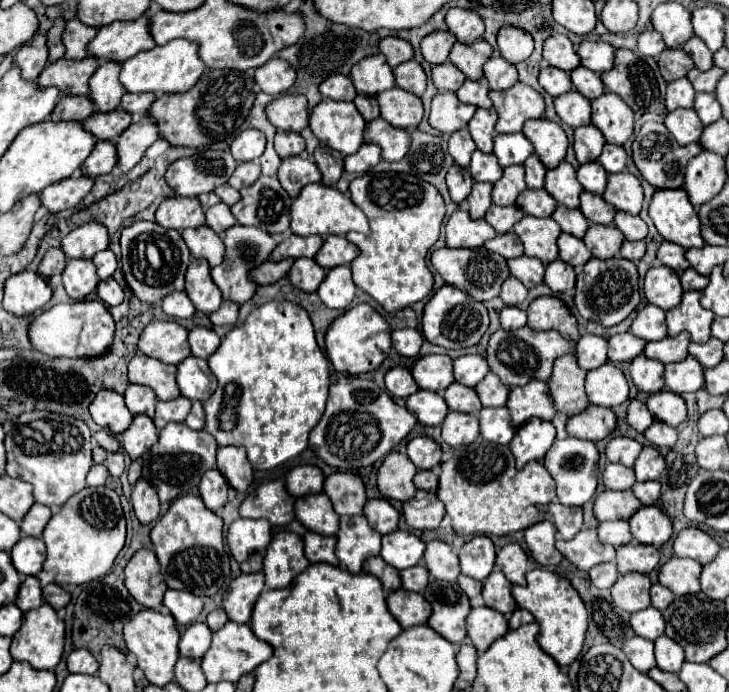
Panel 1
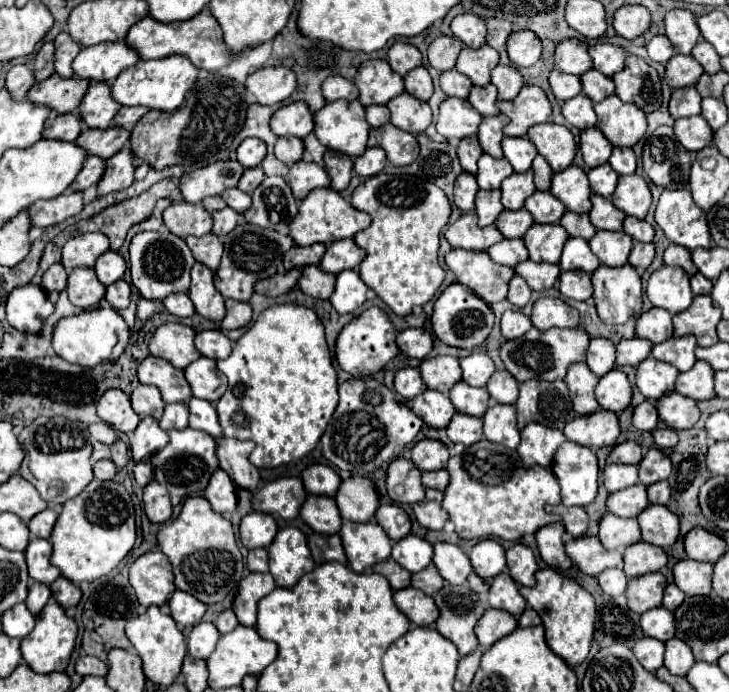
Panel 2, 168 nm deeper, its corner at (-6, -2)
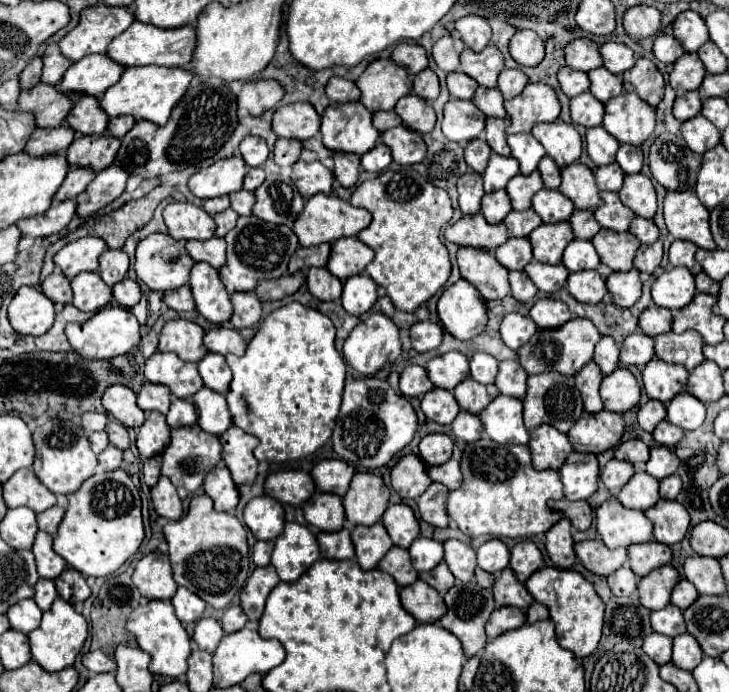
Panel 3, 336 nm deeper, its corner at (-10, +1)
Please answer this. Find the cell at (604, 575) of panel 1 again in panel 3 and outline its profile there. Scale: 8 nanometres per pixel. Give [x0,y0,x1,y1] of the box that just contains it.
[607,564,637,596]

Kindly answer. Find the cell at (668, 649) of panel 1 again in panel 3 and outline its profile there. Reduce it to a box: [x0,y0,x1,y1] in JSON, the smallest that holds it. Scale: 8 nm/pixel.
[673,634,703,670]

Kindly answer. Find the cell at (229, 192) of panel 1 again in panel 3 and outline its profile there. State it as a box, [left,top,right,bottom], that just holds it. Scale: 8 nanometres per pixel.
[229,190,255,216]

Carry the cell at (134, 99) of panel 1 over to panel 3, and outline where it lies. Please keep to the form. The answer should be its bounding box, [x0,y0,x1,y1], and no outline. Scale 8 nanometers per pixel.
[109,114,135,138]

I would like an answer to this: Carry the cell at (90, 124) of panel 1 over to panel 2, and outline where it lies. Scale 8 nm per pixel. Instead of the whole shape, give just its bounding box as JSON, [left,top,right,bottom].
[75,127,129,159]

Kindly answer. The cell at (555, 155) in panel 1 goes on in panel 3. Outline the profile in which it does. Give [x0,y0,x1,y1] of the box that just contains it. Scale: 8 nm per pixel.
[531,124,581,168]

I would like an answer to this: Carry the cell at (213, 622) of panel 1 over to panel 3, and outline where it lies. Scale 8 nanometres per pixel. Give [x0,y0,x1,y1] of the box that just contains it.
[221,606,247,634]

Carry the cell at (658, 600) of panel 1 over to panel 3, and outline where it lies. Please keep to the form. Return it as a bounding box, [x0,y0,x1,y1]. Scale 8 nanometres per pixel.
[671,578,697,610]

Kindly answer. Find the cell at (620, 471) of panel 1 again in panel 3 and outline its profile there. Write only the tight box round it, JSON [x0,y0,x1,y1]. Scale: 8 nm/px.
[601,460,635,490]

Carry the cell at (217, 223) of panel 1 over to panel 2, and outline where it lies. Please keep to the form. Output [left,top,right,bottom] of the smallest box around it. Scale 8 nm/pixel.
[213,207,239,239]

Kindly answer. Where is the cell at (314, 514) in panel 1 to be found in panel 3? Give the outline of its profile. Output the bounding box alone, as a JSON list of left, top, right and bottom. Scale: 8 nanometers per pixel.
[303,492,345,532]

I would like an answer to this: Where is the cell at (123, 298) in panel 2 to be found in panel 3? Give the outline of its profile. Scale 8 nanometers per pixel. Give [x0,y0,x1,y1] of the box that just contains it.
[113,278,141,308]

